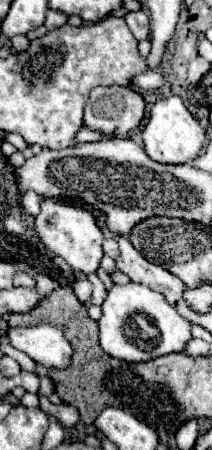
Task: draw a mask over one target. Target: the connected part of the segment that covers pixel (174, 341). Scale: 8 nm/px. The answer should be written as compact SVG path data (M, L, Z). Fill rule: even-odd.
M142 284L114 286L102 304L102 318L98 324L102 350L112 358L130 364L144 364L170 352L182 352L184 344L192 336L190 322L184 320L162 294Z

